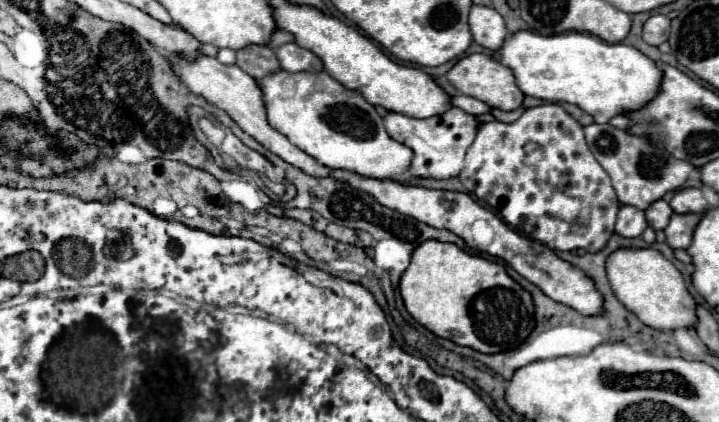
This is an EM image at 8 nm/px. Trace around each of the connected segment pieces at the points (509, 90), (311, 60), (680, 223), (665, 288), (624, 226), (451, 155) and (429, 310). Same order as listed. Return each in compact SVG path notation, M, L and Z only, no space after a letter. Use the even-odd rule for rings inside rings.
M469 54L465 58L461 58L449 72L447 72L447 80L449 84L453 84L461 94L473 96L481 102L485 102L491 108L499 108L499 110L515 110L523 104L525 94L519 90L519 86L515 84L515 76L513 70L509 70L507 66L503 66L501 62L497 62L493 56L487 54Z
M283 44L277 48L281 68L287 72L321 72L323 62L311 52L297 44Z
M673 214L669 226L665 228L667 244L671 248L689 248L693 240L693 230L703 214Z
M617 248L607 256L605 262L609 284L623 302L623 306L635 316L657 330L675 330L675 328L691 328L697 322L695 316L695 300L689 294L681 272L659 252L653 248Z
M623 206L617 214L615 232L625 238L635 238L635 236L641 236L647 226L649 226L649 222L647 222L643 210L637 210L635 206Z
M451 108L441 116L433 116L433 118L409 118L397 112L389 112L385 116L385 128L389 132L391 138L395 138L397 142L403 142L405 146L409 146L415 156L411 162L411 174L413 176L423 176L423 178L453 178L459 176L459 172L463 170L463 158L467 148L473 144L477 130L479 130L481 122L463 112L461 108Z
M427 240L411 258L399 282L409 314L433 334L477 352L497 354L515 350L535 330L531 294L519 286L499 262L471 256L457 244Z

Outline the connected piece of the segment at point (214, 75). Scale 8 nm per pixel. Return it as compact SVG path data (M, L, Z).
M201 56L195 62L189 62L189 60L181 58L181 62L173 62L173 70L175 70L175 74L181 76L183 84L193 94L203 96L213 106L225 110L243 128L243 132L247 132L249 136L253 136L267 150L271 150L273 154L277 154L279 158L283 158L291 166L301 168L305 174L315 176L315 172L319 168L317 160L313 156L305 154L303 150L299 150L297 146L293 146L281 132L277 132L273 126L269 126L269 122L267 122L267 110L265 110L265 100L263 100L263 90L259 88L257 80L251 78L249 74L245 74L239 66L227 66L227 64L221 64L217 58Z

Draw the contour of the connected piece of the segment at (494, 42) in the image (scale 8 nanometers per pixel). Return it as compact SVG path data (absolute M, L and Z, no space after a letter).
M473 6L469 14L473 40L489 50L499 50L509 36L503 16L489 6Z

